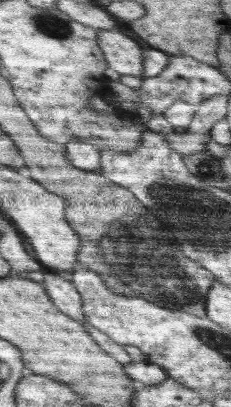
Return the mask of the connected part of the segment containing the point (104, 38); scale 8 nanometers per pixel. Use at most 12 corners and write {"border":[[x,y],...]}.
{"border":[[99,30],[107,67],[141,80],[144,49],[118,30]]}

